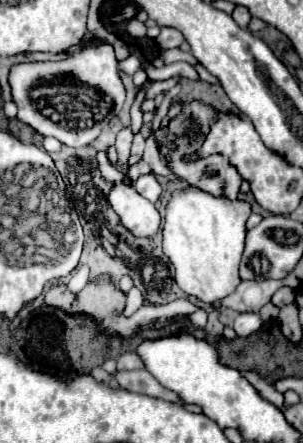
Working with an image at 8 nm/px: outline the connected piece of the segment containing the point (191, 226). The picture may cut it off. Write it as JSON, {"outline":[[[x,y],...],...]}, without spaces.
{"outline":[[[185,187],[171,195],[163,219],[163,251],[175,265],[175,283],[187,295],[213,305],[235,291],[241,283],[239,263],[249,213],[249,203],[217,199],[197,187]]]}

